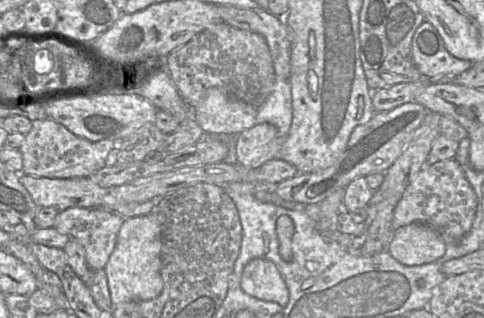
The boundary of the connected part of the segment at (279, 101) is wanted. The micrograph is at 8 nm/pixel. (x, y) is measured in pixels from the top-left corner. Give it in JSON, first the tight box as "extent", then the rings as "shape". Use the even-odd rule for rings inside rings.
{"extent":[255,78,293,136],"shape":[[[276,78],[274,87],[265,100],[265,102],[258,108],[258,112],[255,119],[255,124],[270,123],[277,129],[279,136],[287,136],[293,118],[292,109],[292,93],[289,79]]]}

